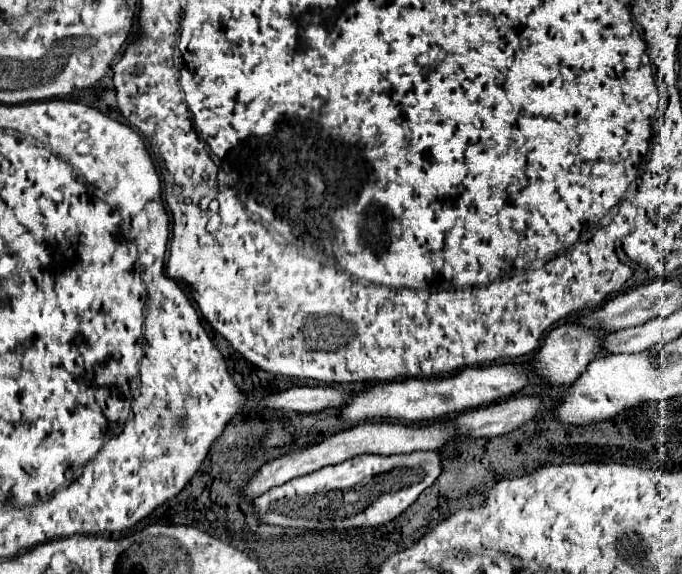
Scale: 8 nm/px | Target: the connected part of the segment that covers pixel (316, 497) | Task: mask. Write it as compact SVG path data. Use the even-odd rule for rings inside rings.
M439 451L407 455L357 455L339 465L295 477L255 499L259 517L269 525L301 529L377 527L401 515L443 473Z

